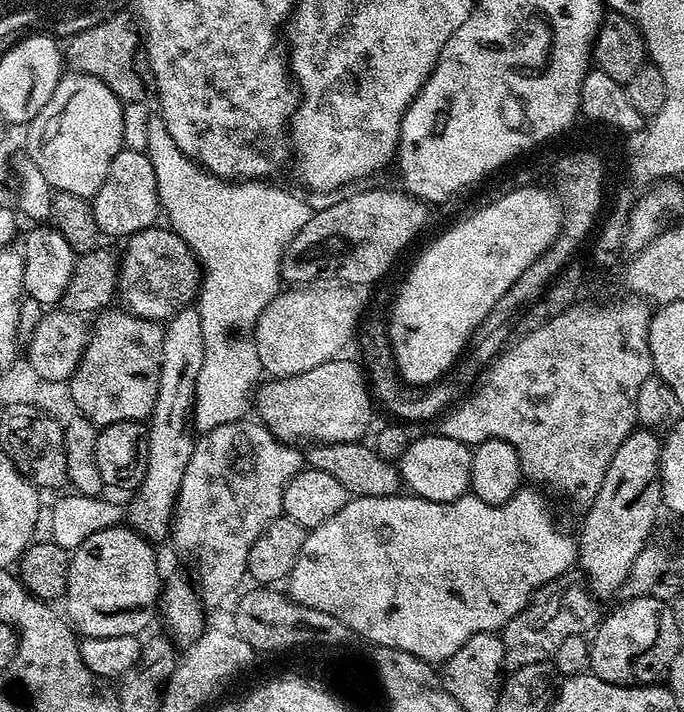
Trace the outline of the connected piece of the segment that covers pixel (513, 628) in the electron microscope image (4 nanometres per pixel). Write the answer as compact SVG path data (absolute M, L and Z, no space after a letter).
M567 579L551 580L533 592L532 600L502 630L504 668L513 670L530 663L551 661L562 642L570 635L591 633L598 623L594 597L583 583L567 584Z

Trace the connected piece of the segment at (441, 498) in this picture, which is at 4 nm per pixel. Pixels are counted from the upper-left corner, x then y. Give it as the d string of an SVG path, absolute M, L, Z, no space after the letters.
M439 434L417 435L398 460L401 481L413 496L421 496L430 502L454 502L469 491L472 454L473 449L469 445L454 438Z

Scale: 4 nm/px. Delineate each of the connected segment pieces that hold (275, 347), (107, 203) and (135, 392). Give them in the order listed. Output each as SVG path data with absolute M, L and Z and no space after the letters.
M292 286L287 290L277 292L256 323L258 362L272 378L302 374L327 360L337 359L348 339L353 339L362 315L355 287Z
M131 146L121 148L114 162L110 162L110 171L106 174L106 182L102 182L102 190L98 190L91 201L94 222L98 222L98 230L105 237L127 238L153 227L159 221L156 219L161 219L162 209L158 198L158 178L154 178L154 166L147 151L140 149L139 152Z
M104 310L95 317L96 325L90 328L88 345L84 347L82 358L74 370L72 379L67 381L68 396L77 413L95 424L97 429L110 426L114 422L147 421L154 410L155 399L158 398L159 368L162 358L162 342L165 325L159 320L147 320L141 316L133 316L127 310L112 312Z

